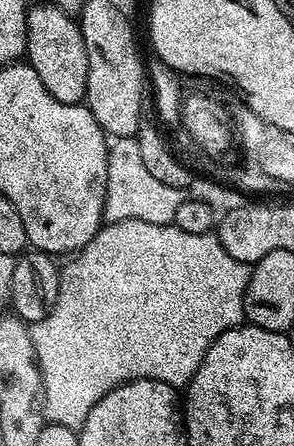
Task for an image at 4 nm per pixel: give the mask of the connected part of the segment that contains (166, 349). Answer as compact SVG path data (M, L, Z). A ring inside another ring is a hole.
M135 219L106 223L70 261L58 276L56 305L48 317L30 327L42 374L46 423L82 428L100 397L133 379L164 381L175 389L185 389L212 341L243 322L242 294L250 280L251 264L228 257L217 234L184 233L184 229L168 223Z

